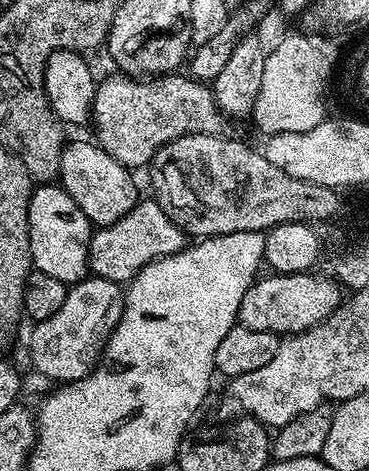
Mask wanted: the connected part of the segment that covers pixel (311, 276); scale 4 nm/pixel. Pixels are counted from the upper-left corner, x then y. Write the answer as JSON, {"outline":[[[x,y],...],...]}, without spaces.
{"outline":[[[310,271],[308,273],[290,273],[288,275],[265,275],[258,276],[257,280],[253,282],[253,286],[247,291],[247,295],[243,295],[243,303],[237,312],[240,324],[251,327],[251,331],[267,331],[268,333],[275,333],[278,335],[292,335],[294,333],[306,333],[309,329],[314,329],[316,325],[321,324],[323,321],[328,321],[338,309],[342,308],[343,297],[341,301],[341,293],[343,293],[342,286],[338,284],[333,277],[324,275],[324,277],[316,277],[316,272]]]}

